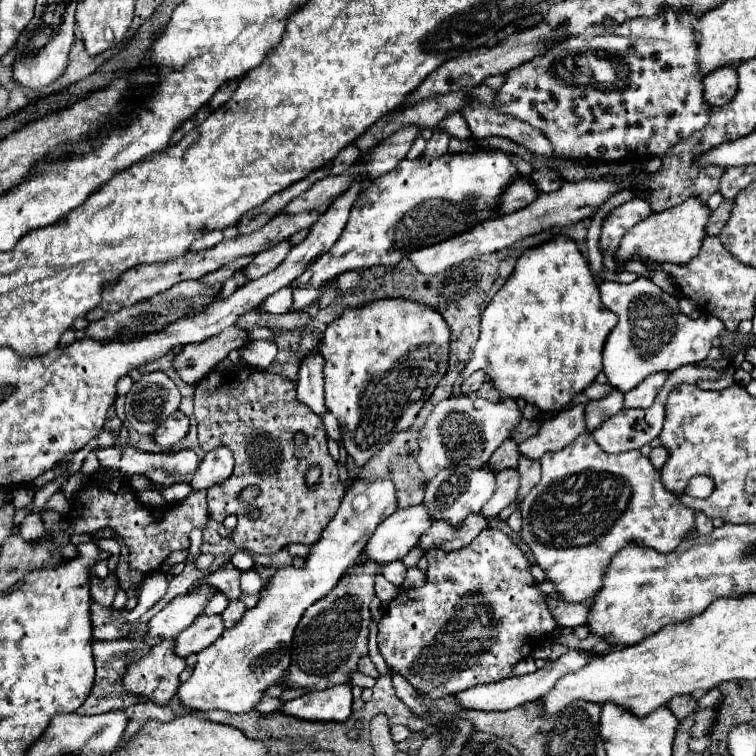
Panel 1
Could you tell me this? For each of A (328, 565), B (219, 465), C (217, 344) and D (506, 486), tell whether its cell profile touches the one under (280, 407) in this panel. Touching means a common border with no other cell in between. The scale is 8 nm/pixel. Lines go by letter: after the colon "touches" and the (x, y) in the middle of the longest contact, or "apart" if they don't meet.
A: touches (332, 519)
B: touches (233, 466)
C: touches (205, 376)
D: apart

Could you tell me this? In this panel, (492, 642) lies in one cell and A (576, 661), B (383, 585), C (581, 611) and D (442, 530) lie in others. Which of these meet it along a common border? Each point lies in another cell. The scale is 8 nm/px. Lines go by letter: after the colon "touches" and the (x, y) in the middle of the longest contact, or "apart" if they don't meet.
A: touches (481, 684)
B: touches (395, 596)
C: touches (550, 611)
D: touches (456, 549)

